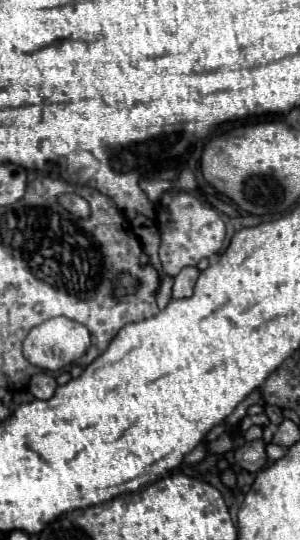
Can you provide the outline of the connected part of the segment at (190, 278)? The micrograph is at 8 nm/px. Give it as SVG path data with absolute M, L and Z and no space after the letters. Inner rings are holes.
M187 266L173 278L173 298L187 298L193 294L193 286L197 282L199 268Z

